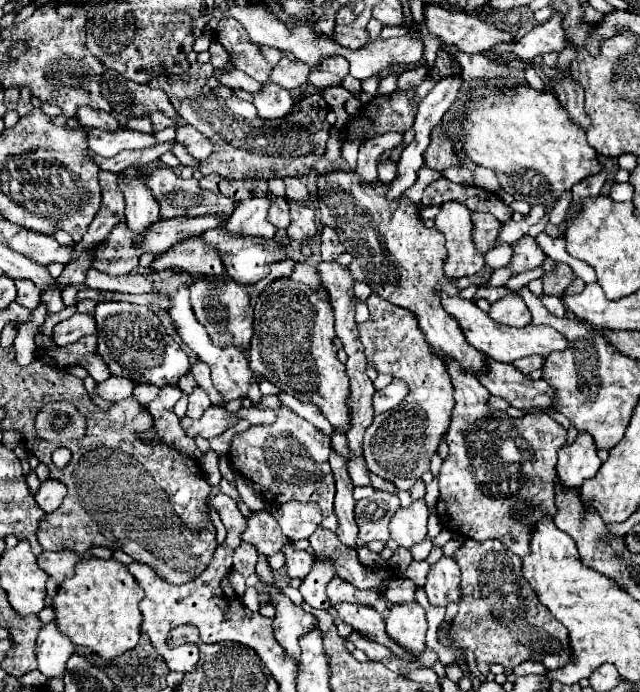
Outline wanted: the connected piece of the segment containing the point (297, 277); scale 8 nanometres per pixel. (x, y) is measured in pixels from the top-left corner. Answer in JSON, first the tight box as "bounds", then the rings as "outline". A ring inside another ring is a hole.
{"bounds":[292,263,322,287],"outline":[[[300,263],[298,269],[292,273],[292,279],[294,279],[294,281],[306,283],[308,287],[318,287],[318,285],[322,285],[322,283],[320,283],[320,277],[318,277],[318,271],[316,271],[314,267]],[[298,269],[300,269],[300,271],[298,271]]]}

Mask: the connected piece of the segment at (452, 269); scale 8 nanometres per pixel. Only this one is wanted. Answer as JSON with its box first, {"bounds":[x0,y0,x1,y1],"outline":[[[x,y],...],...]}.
{"bounds":[434,201,484,277],"outline":[[[448,201],[440,205],[438,215],[434,217],[434,227],[440,229],[446,237],[448,261],[446,275],[448,277],[468,277],[476,275],[484,267],[484,255],[474,249],[470,239],[472,211],[466,209],[458,201]]]}

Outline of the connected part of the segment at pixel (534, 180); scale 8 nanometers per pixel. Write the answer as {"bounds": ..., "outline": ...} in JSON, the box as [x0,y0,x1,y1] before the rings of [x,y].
{"bounds":[462,83,602,205],"outline":[[[490,83],[468,87],[468,99],[462,99],[464,109],[468,111],[468,119],[464,121],[464,151],[466,155],[482,167],[492,169],[500,185],[506,193],[514,195],[518,201],[526,201],[528,205],[552,205],[560,199],[564,191],[570,191],[580,179],[588,175],[596,175],[602,171],[602,163],[598,161],[598,153],[588,145],[586,133],[568,119],[566,107],[554,97],[550,91],[534,91],[530,85],[522,85],[516,89],[504,89]]]}

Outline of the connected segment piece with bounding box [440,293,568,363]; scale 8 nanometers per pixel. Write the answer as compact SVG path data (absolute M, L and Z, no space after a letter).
M440 293L440 303L446 309L446 313L450 313L452 317L456 317L456 321L460 323L466 341L482 351L484 355L488 355L490 359L496 359L500 363L512 363L520 357L528 357L528 355L540 355L540 357L548 357L550 353L556 351L564 351L564 347L568 347L568 339L564 339L564 335L560 335L556 329L548 327L548 325L526 325L522 329L514 329L514 327L506 327L500 325L496 321L492 321L482 309L476 307L474 301L466 301L462 297L446 297L444 293Z

